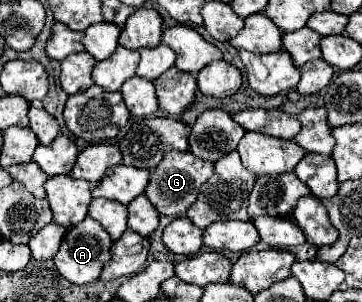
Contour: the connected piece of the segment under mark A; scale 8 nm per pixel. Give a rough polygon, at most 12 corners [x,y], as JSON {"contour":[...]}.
{"contour":[[86,217],[68,229],[54,263],[70,283],[100,277],[112,239]]}

